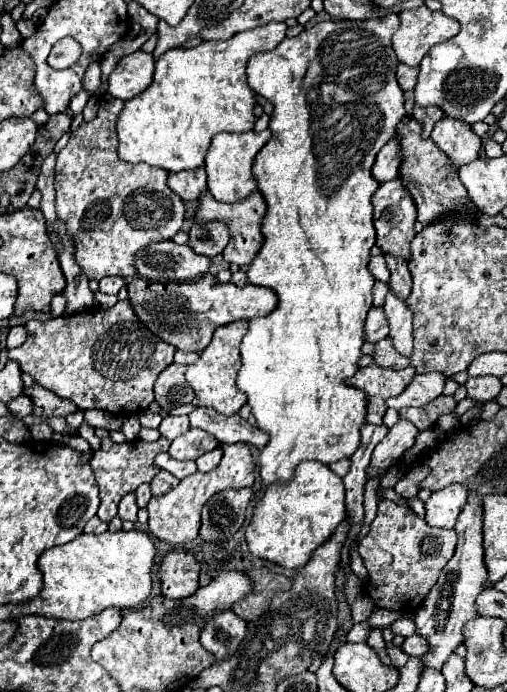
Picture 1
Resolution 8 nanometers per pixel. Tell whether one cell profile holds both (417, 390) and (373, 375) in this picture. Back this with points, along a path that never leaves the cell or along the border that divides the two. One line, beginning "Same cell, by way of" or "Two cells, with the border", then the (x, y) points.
Two cells, with the border (387, 408), (386, 401), (390, 397), (400, 395), (417, 374)

